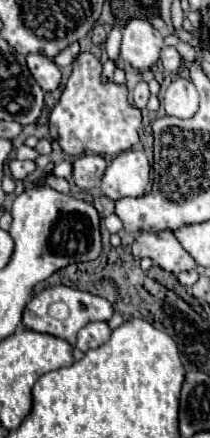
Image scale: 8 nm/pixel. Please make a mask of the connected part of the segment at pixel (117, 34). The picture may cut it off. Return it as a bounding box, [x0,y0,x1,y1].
[106,26,122,60]

